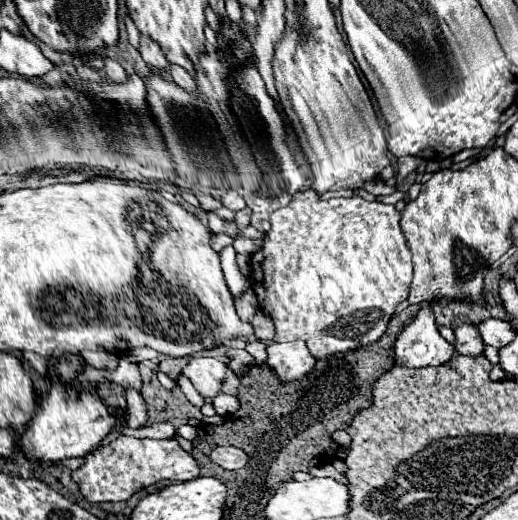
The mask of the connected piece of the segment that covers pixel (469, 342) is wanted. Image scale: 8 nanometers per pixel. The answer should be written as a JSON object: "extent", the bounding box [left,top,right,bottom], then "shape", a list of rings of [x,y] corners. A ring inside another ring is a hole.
{"extent":[453,323,485,356],"shape":[[[464,323],[454,329],[455,341],[453,345],[459,354],[465,356],[479,356],[485,350],[483,343],[476,327],[473,324]]]}

